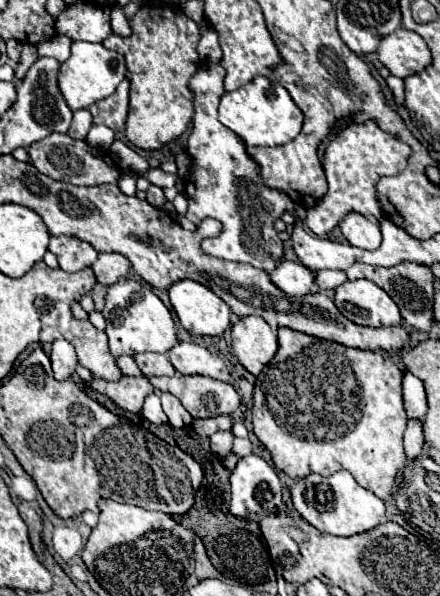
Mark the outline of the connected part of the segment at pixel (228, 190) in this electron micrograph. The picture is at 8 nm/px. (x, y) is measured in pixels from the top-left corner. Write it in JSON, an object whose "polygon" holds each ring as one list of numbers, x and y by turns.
{"polygon":[[215,64,215,66,203,66,199,68,189,82,189,90,193,92,195,98,195,114,193,114,193,128,189,134,189,142,187,142,187,154,191,156,191,170,189,174,183,178,183,186,185,186,185,196,187,196,187,218,189,220,203,220,203,218,215,218,223,224,223,232,217,238,203,238,201,240,201,250,209,256,215,258,223,258,223,260,233,260,233,262,245,262,251,264,255,268,261,270,273,270,281,256,283,256,283,242,277,236,275,230,275,220,287,212,293,210,297,204,291,202,291,198,287,198,287,194,283,194,281,190,271,190,269,186,263,186,261,178,259,178,259,164,247,154,247,148,243,144,243,140,229,130,227,126,223,126,217,120,217,106,219,106,219,96,225,92,223,90,223,78,225,78,225,70]]}

